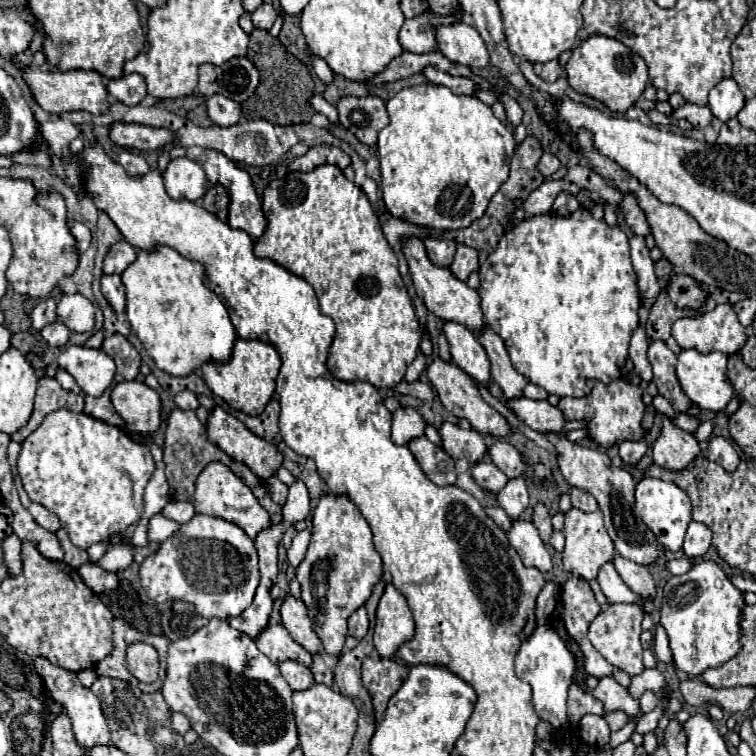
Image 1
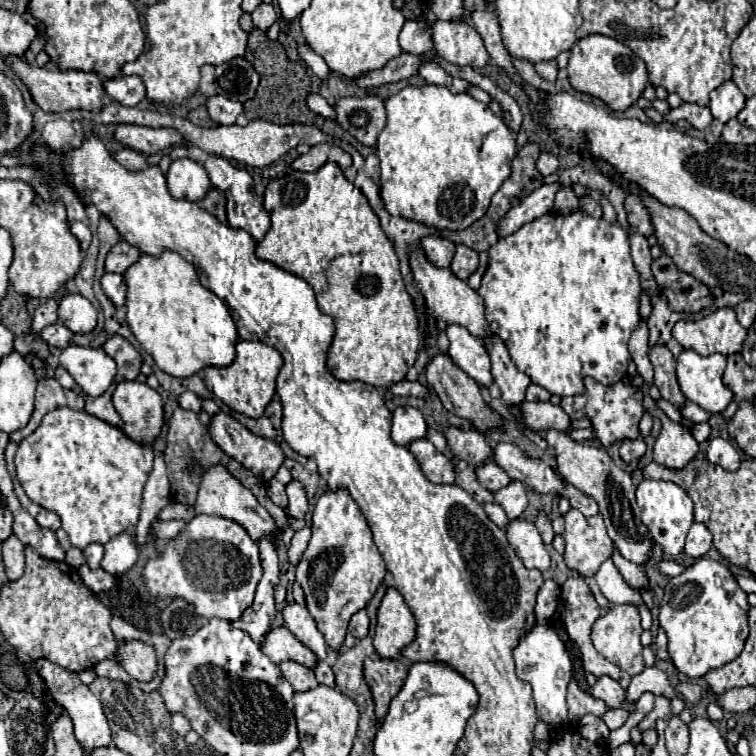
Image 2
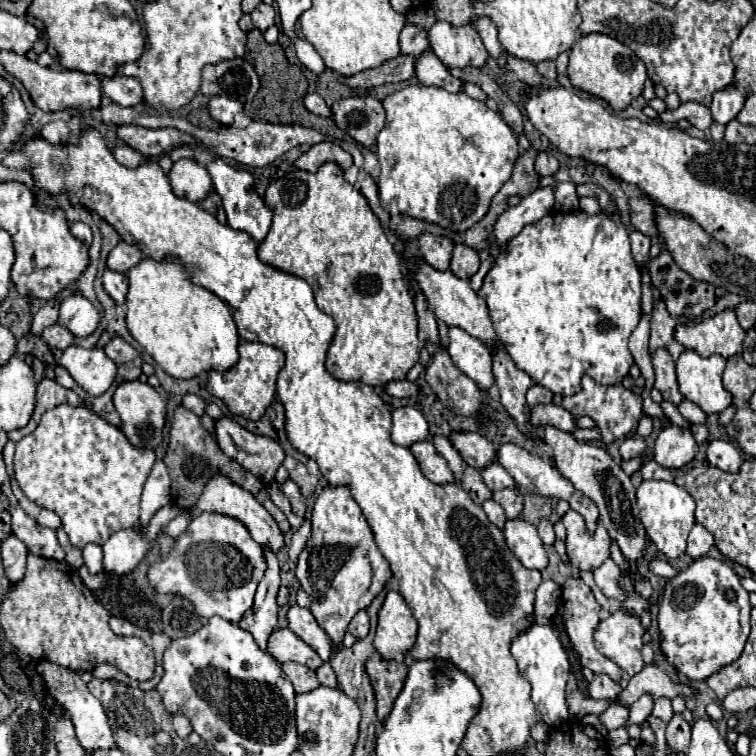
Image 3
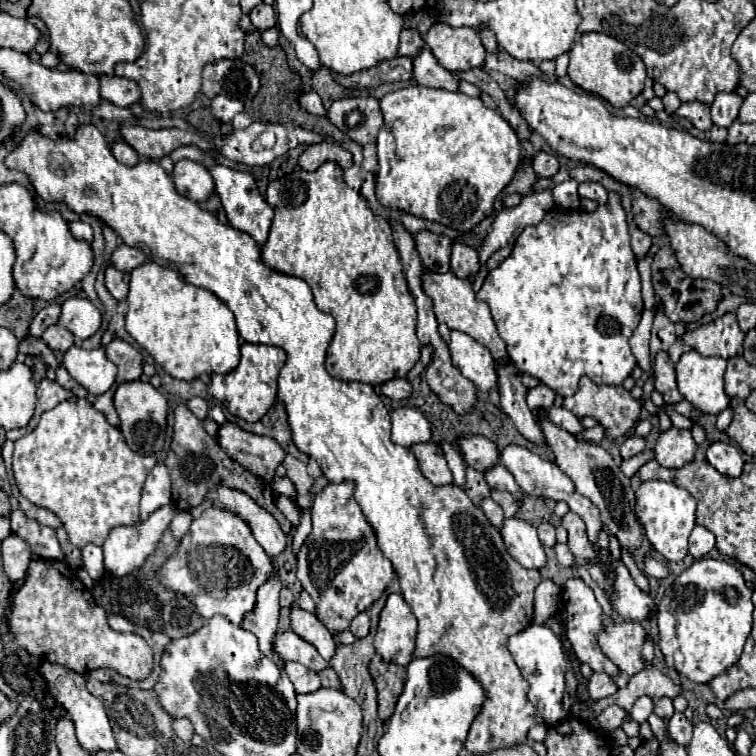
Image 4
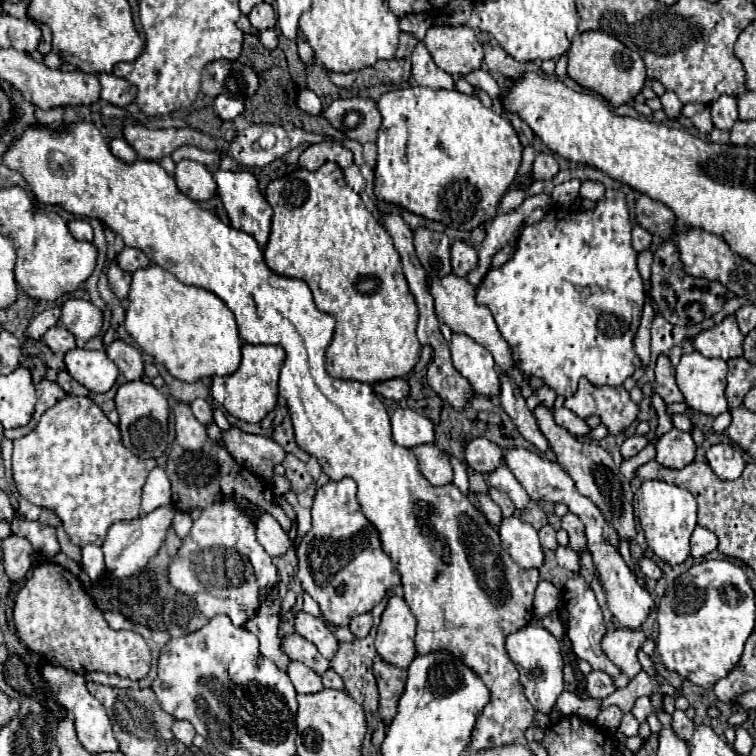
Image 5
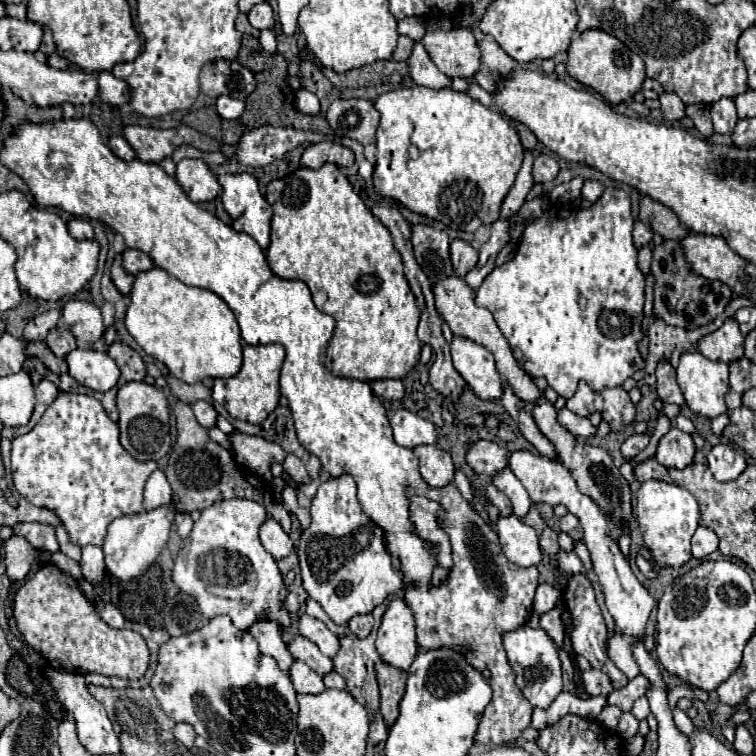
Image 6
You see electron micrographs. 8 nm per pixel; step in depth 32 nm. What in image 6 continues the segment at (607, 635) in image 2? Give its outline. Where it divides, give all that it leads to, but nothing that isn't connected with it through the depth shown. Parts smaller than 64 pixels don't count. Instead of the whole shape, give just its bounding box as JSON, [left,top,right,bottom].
[606,632,640,680]

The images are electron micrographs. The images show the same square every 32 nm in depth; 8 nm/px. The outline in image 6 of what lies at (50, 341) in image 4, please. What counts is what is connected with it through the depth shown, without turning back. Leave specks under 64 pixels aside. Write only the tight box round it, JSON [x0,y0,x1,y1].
[46,326,76,356]

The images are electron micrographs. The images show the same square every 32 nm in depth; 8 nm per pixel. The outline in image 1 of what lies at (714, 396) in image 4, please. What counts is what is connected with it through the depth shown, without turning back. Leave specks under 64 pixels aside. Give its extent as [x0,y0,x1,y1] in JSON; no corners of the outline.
[676,350,734,412]

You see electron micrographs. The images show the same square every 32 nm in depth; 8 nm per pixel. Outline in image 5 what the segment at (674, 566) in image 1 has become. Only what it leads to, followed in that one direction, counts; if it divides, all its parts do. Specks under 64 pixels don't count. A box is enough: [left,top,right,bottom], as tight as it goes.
[640,558,664,580]

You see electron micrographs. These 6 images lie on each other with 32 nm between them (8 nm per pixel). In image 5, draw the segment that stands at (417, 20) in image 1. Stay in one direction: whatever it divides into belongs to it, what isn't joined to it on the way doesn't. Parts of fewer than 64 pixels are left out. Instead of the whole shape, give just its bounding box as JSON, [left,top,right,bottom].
[396,32,420,58]

